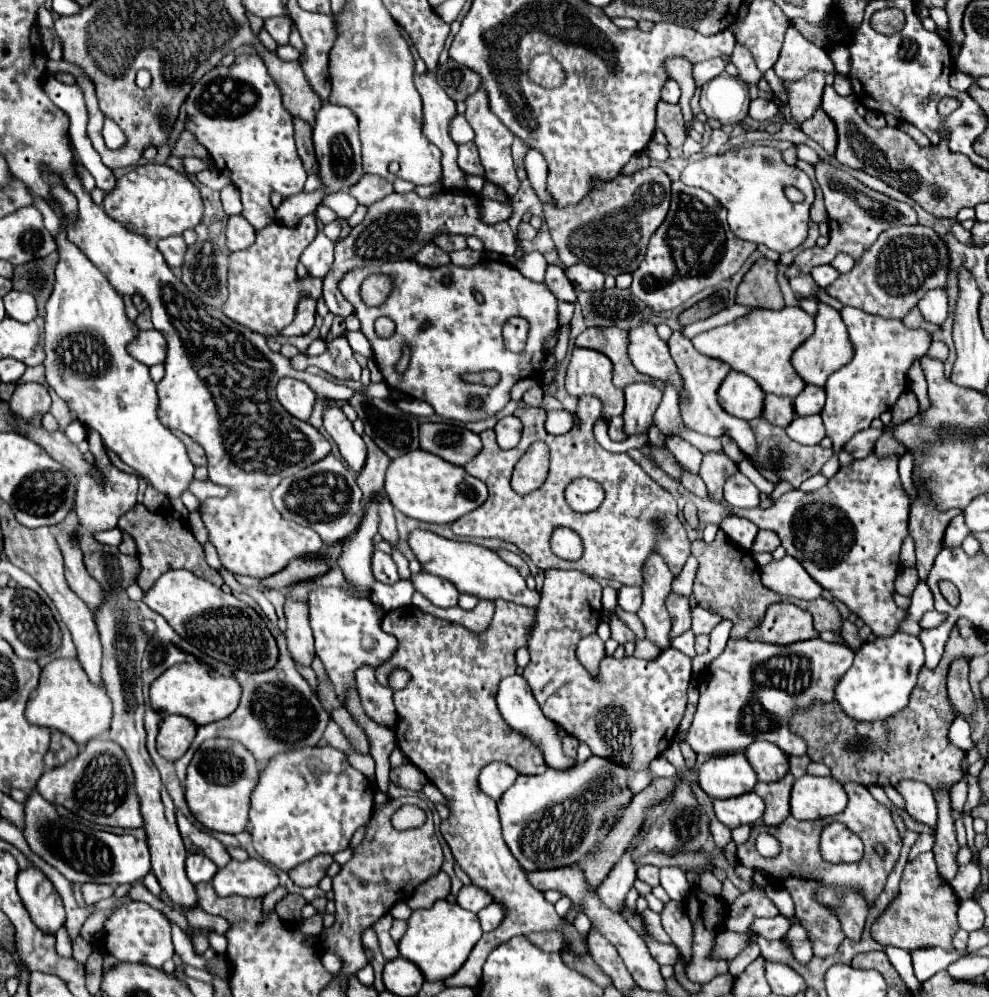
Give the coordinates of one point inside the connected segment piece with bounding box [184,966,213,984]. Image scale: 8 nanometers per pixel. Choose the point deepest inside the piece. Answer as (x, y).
(203, 975)

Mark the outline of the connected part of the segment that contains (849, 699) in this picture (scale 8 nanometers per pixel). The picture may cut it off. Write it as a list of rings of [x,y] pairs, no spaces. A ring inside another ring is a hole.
[[[893,634],[887,638],[877,638],[875,642],[865,642],[855,654],[853,666],[837,680],[835,698],[841,704],[841,710],[861,722],[885,720],[901,712],[909,704],[909,696],[915,688],[919,668],[923,666],[923,646],[917,636]],[[895,708],[897,710],[889,710]]]

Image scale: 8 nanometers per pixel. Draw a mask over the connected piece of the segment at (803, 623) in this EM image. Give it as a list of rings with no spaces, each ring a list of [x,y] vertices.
[[[787,602],[773,604],[773,608],[767,610],[763,622],[747,634],[749,640],[777,646],[789,646],[817,636],[819,632],[811,624],[811,614]]]

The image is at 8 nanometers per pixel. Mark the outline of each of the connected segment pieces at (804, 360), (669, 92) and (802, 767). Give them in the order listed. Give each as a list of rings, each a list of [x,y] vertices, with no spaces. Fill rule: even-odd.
[[[819,304],[819,312],[815,316],[815,332],[793,352],[793,356],[791,356],[793,368],[805,380],[805,384],[823,386],[825,380],[829,378],[829,374],[833,374],[837,368],[847,364],[851,360],[851,356],[853,356],[853,348],[851,348],[849,336],[847,336],[847,328],[841,320],[841,314],[827,304]]]
[[[669,78],[669,80],[663,84],[663,90],[661,90],[661,100],[665,100],[665,102],[671,102],[671,104],[677,104],[677,100],[679,100],[679,94],[681,94],[681,90],[679,90],[679,84],[677,84],[673,78]]]
[[[807,754],[802,756],[789,757],[789,772],[798,779],[806,774],[806,768],[811,763],[811,759]]]

